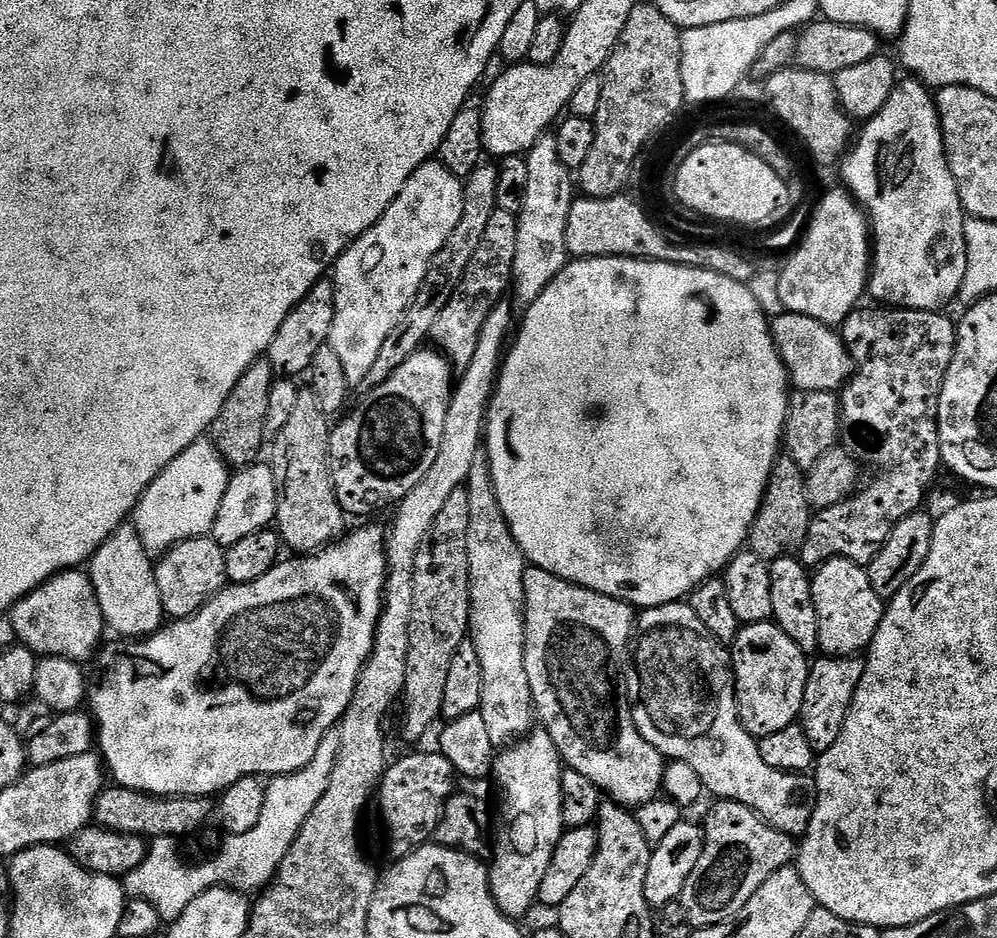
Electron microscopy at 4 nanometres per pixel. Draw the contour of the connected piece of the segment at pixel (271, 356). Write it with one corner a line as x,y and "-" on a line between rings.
325,278
317,282
310,290
310,294
306,294
306,298
302,302
298,302
298,306
294,306
294,310
290,310
290,314
286,318
286,322
282,322
282,326
278,326
278,334
274,334
274,342
270,342
266,359
268,365
272,368
273,373
280,378
300,378
300,375
307,373
314,362
314,354
318,354
318,350
322,350
328,344
330,338
330,330
334,326
334,286
331,279

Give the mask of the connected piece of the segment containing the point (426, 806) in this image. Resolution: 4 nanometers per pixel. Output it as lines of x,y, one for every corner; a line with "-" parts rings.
432,750
432,752
412,752
409,756
404,756
401,760
396,760
387,765
384,770
383,777
378,785
378,800
380,796
380,816
384,819
384,828
388,831
388,836
392,839
392,852
393,857
403,858
409,856
412,852
415,852
417,848
421,847
425,842
431,841
433,839
434,833
436,831
436,823
440,820
440,814
444,809
445,804
448,801
449,796
453,795
454,788
452,788
452,783
457,783
458,777
455,772
453,772
450,762
446,757
441,754
439,750

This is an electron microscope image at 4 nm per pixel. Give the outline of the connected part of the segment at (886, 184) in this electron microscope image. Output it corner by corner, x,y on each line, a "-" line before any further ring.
904,79
897,83
894,94
890,94
890,102
886,102
886,106
882,106
882,110
878,110
878,114
874,114
871,120
861,127
864,128
861,132
859,129
854,143
849,147
842,160
842,169
844,168
842,184
851,193
855,202
867,213
868,222
871,225
871,272
868,275
867,295
869,297
872,295
876,299
873,301
884,306
906,308
913,312
938,312
947,309
947,304
959,297
962,290
962,278
966,276
966,234
964,233
966,213
960,201
956,179
950,170
948,155
944,149
940,111
936,109
933,93
923,80

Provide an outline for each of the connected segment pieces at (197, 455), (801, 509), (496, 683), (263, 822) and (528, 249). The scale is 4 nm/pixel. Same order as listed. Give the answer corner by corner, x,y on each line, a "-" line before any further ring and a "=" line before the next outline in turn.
201,438
186,446
186,450
150,482
130,517
131,527
135,528
149,556
159,558
178,542
209,535
218,518
229,479
230,469
211,439
=
787,454
781,455
777,459
775,466
772,467
772,473
768,479
768,485
764,491
760,509
754,518
751,530
748,532
747,547
755,556
769,562
783,556
796,556
800,551
800,547
806,542
806,534
810,530
810,522
813,515
814,509
812,503
808,501
808,495
806,494
805,469
798,467
=
483,451
474,454
466,487
470,498
470,534
466,538
466,550
472,575
468,626
472,645
478,650
478,662
482,662
482,698
478,711
486,722
490,742
507,746
521,739
534,724
532,691
526,678
524,657
526,561
498,506
488,457
=
335,731
327,732
318,746
318,754
314,754
314,758
302,766
302,770
285,776
273,776
267,781
258,824
241,836
229,835
216,856
201,864
187,864
176,845
179,843
173,837
155,837
148,844
148,853
144,855
143,862
122,878
125,893
137,900
150,902
150,906
158,910
161,921
171,922
208,888
235,888
237,892
252,894
271,884
273,876
280,869
282,858
286,858
290,846
294,846
294,838
298,838
306,818
310,818
310,810
314,810
314,806
318,806
318,798
326,794
326,786
330,786
330,774
339,753
339,735
=
545,134
526,154
529,177
524,205
518,213
518,250
514,250
511,291
516,291
517,305
527,306
537,300
554,282
556,275
570,262
566,246
566,222
574,199
574,176
558,158
555,135

